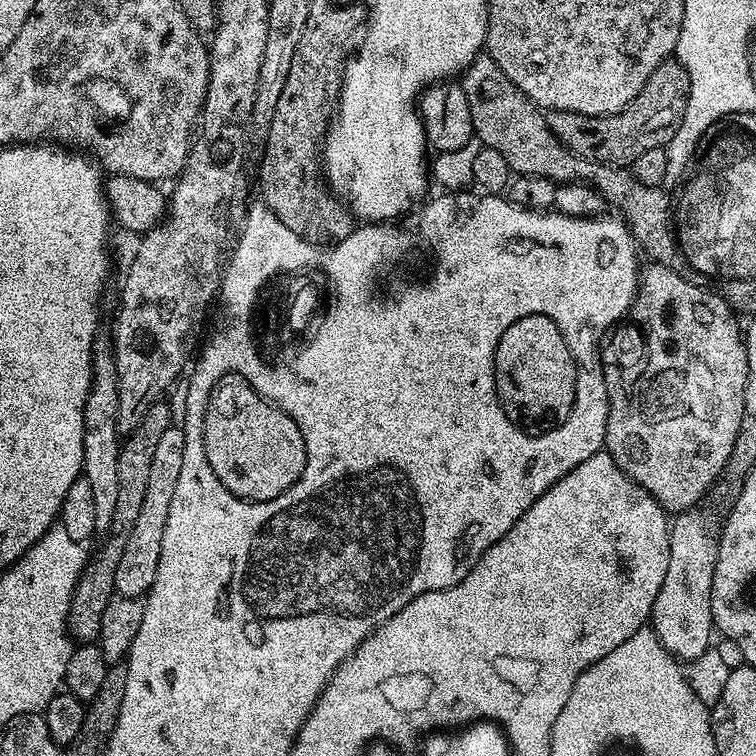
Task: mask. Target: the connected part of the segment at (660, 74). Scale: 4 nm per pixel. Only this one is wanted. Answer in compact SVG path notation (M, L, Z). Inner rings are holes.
M669 58L650 74L646 86L618 114L587 116L573 112L547 113L548 129L574 154L599 164L632 166L646 150L664 148L684 121L688 101L688 74L675 59Z

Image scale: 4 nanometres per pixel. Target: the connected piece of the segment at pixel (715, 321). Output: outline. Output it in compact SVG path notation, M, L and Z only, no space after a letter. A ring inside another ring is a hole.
M645 263L640 270L636 301L632 303L630 315L623 326L611 333L612 372L610 368L604 448L618 467L645 488L669 514L695 509L699 505L696 503L711 490L712 483L725 475L734 442L746 423L745 333L732 317L732 305L719 291L712 291L711 287L686 282L686 278L666 266Z

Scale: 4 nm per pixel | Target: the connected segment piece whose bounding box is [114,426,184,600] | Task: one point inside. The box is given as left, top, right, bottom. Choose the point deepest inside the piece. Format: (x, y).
(138, 567)

